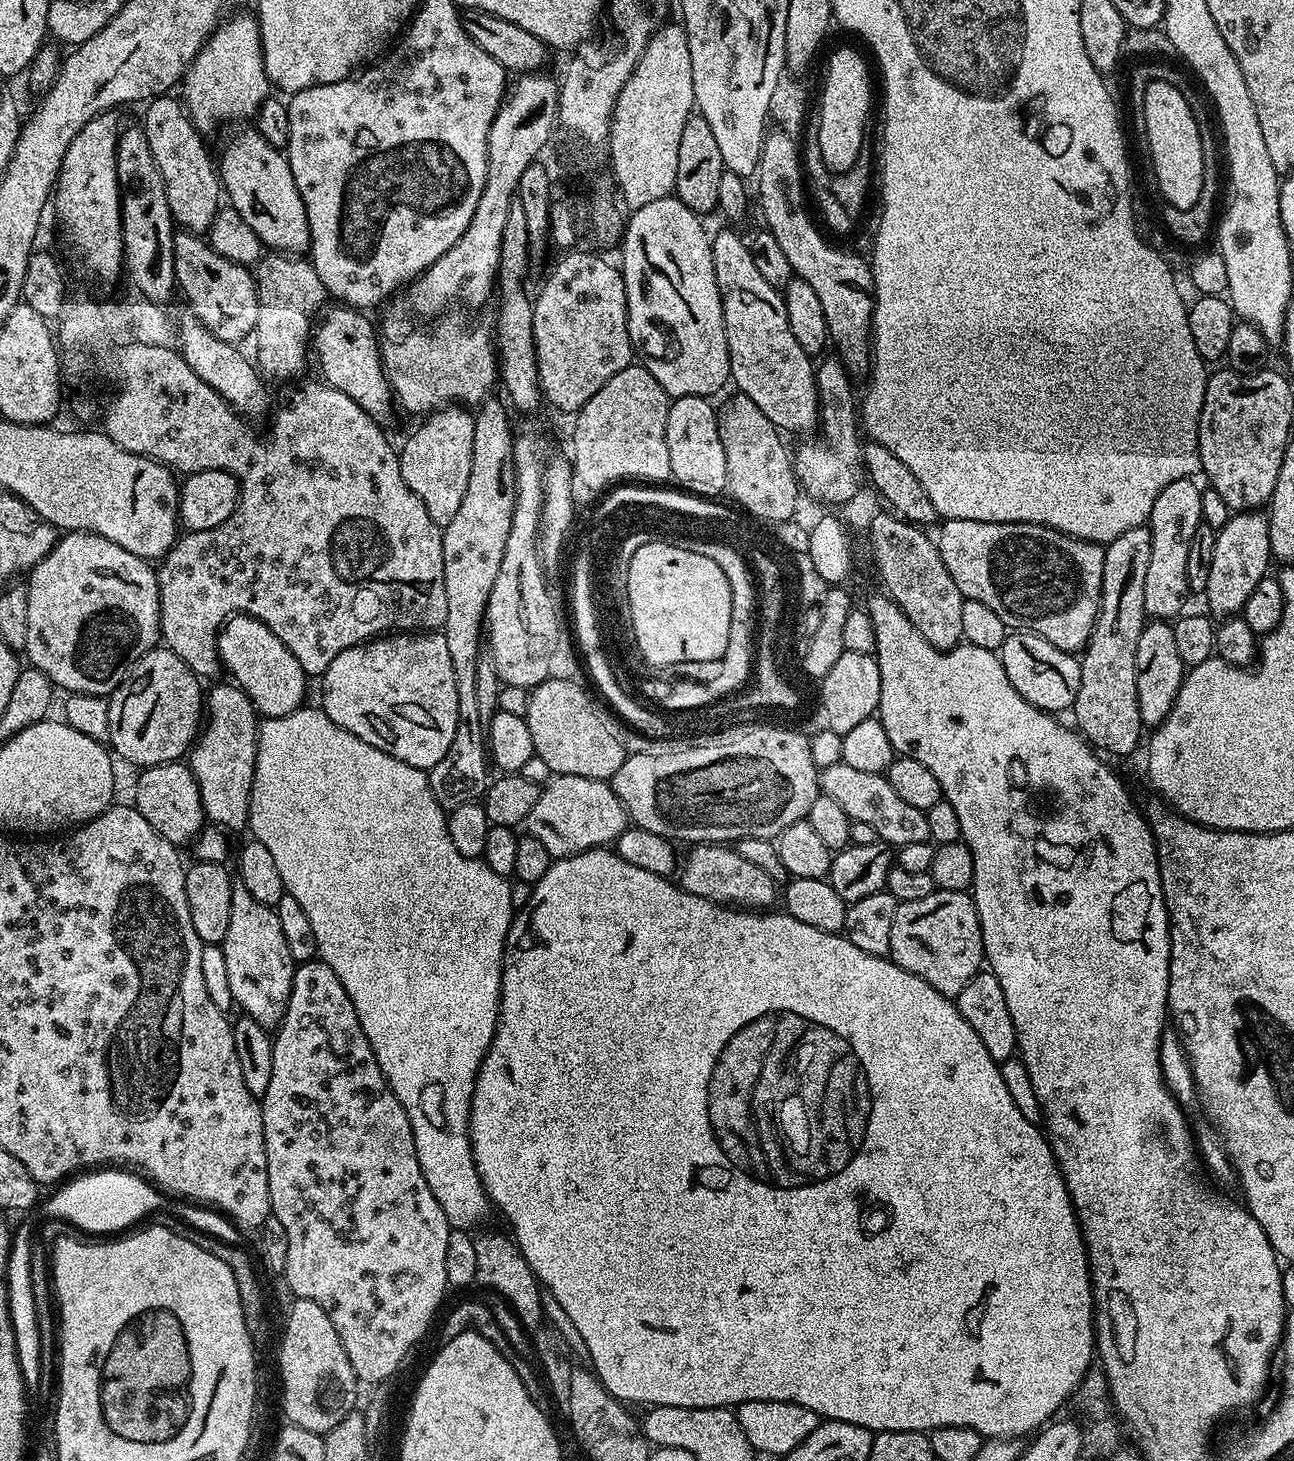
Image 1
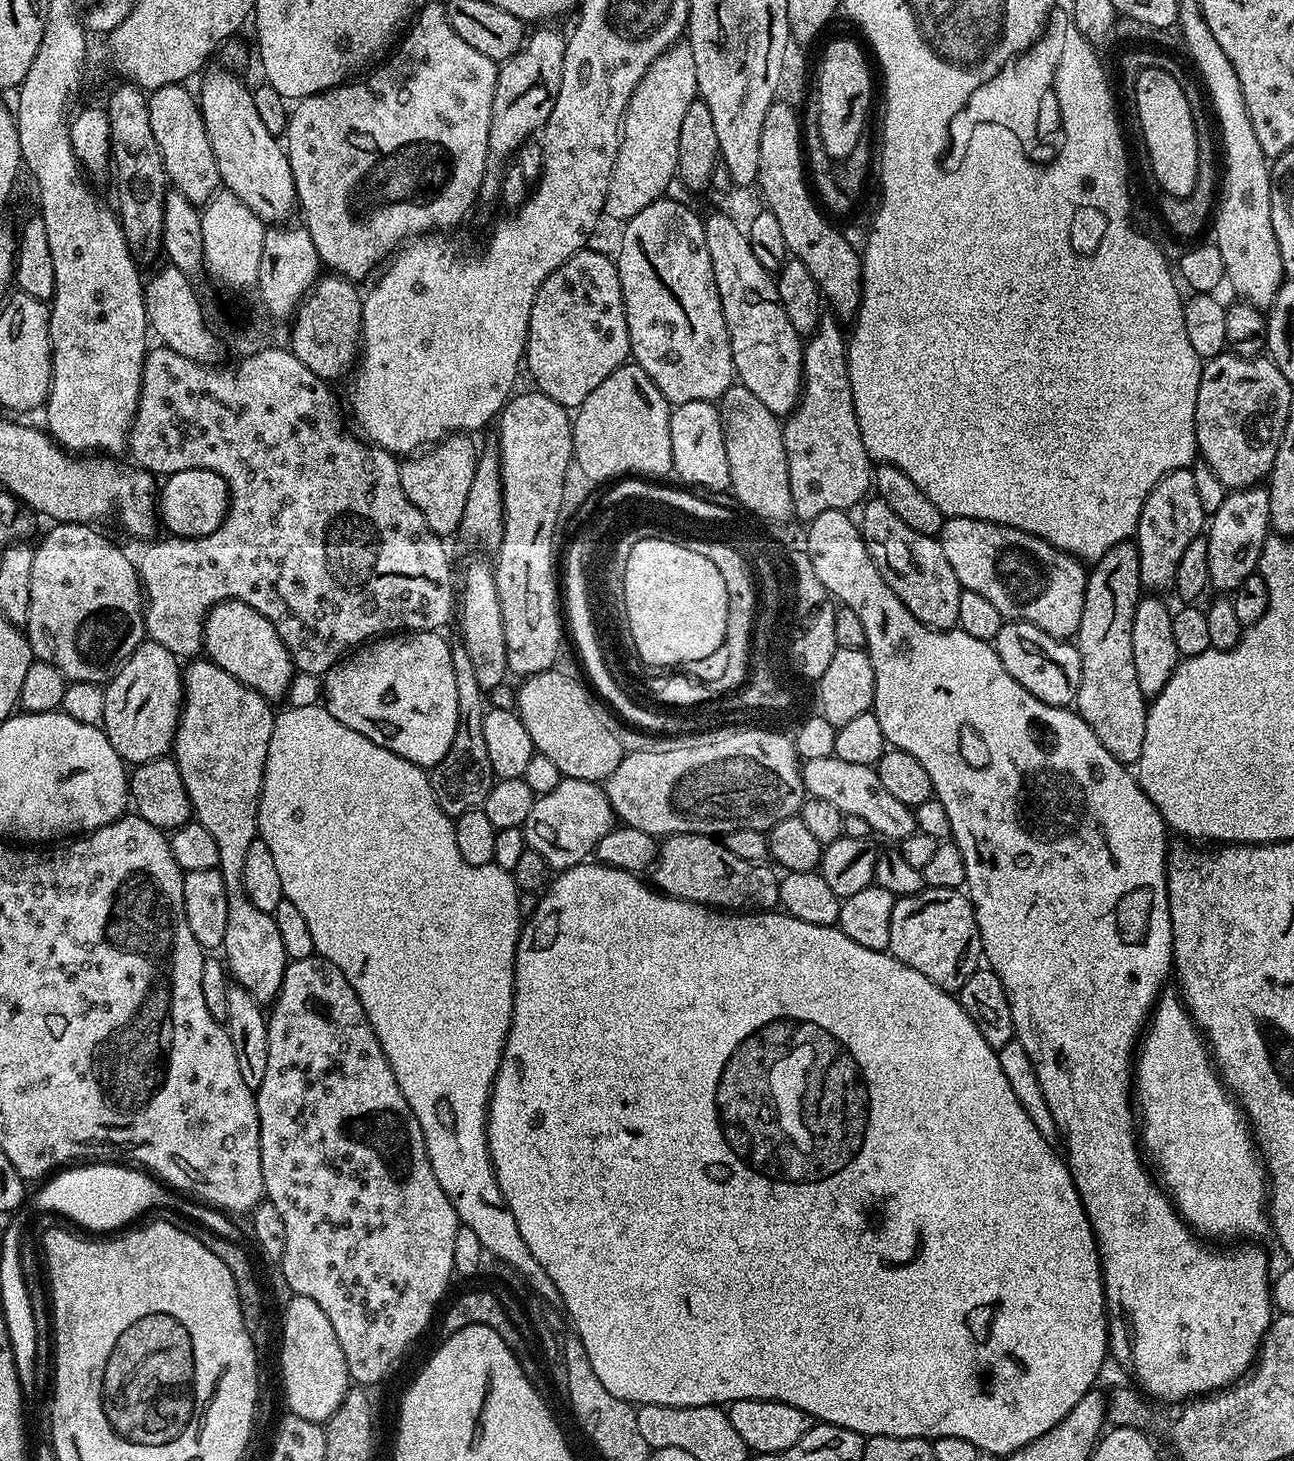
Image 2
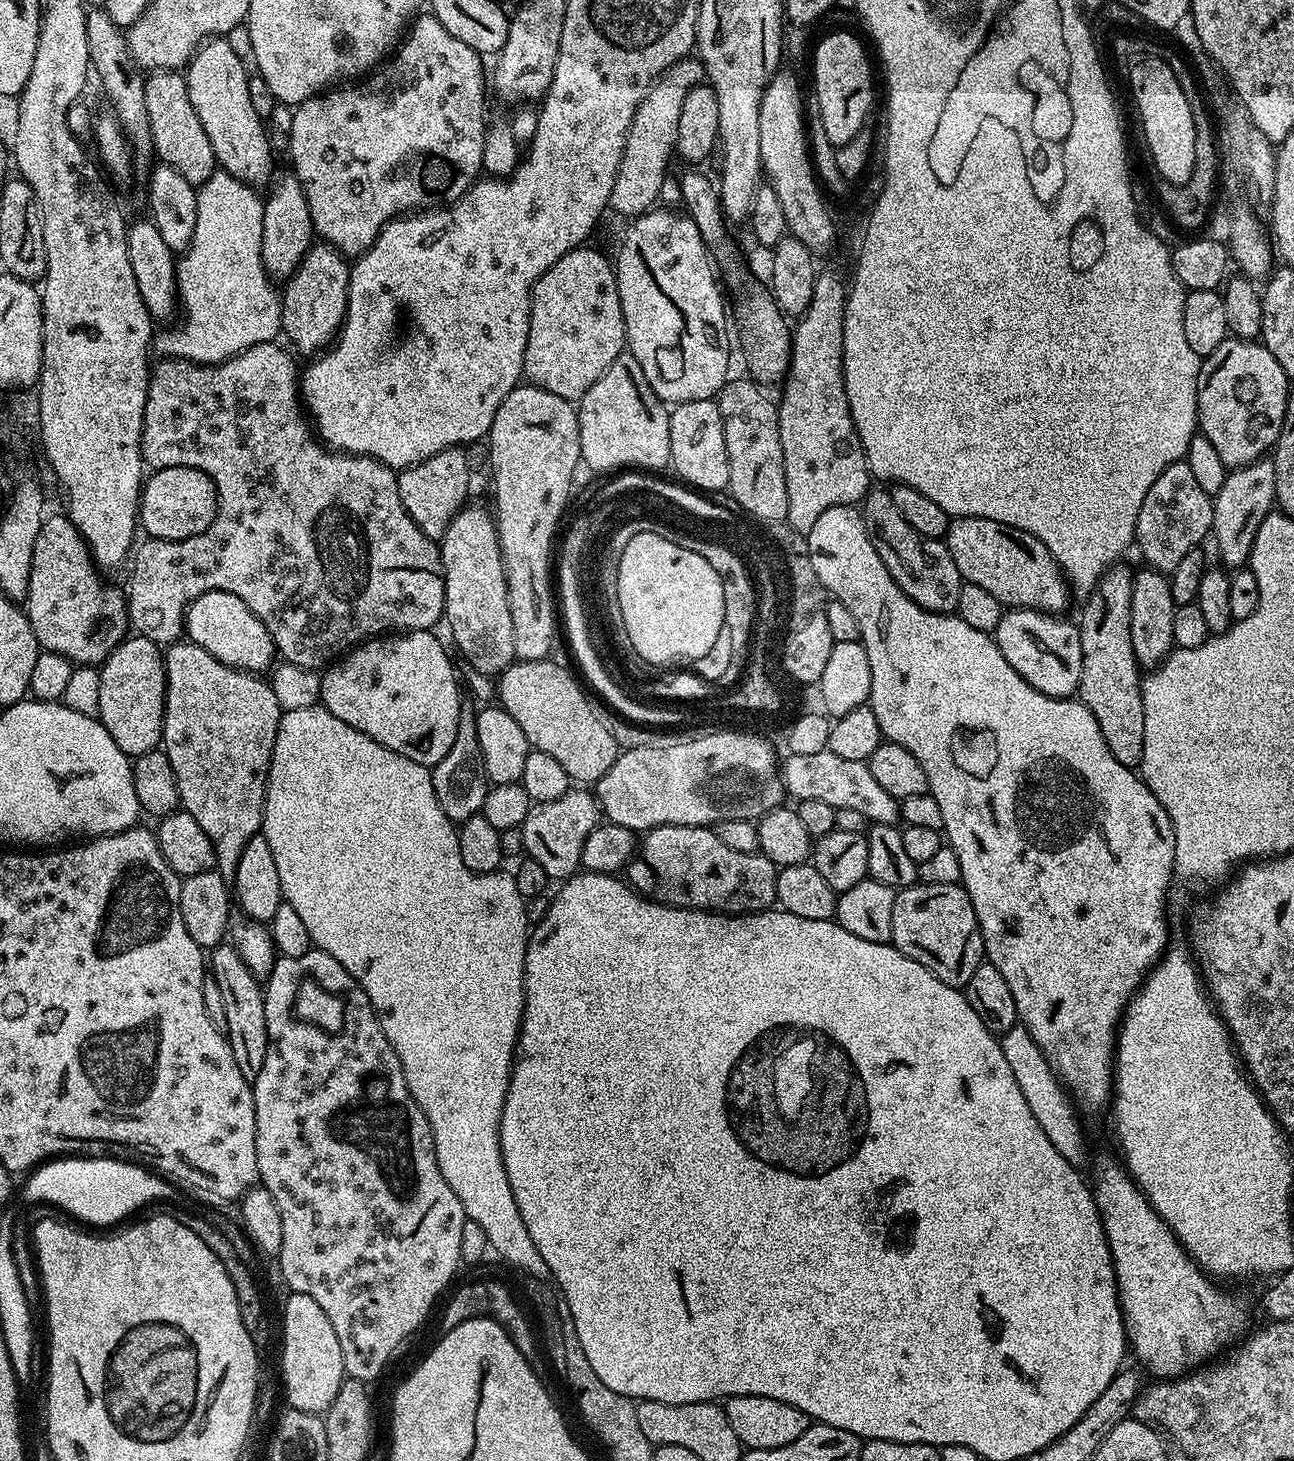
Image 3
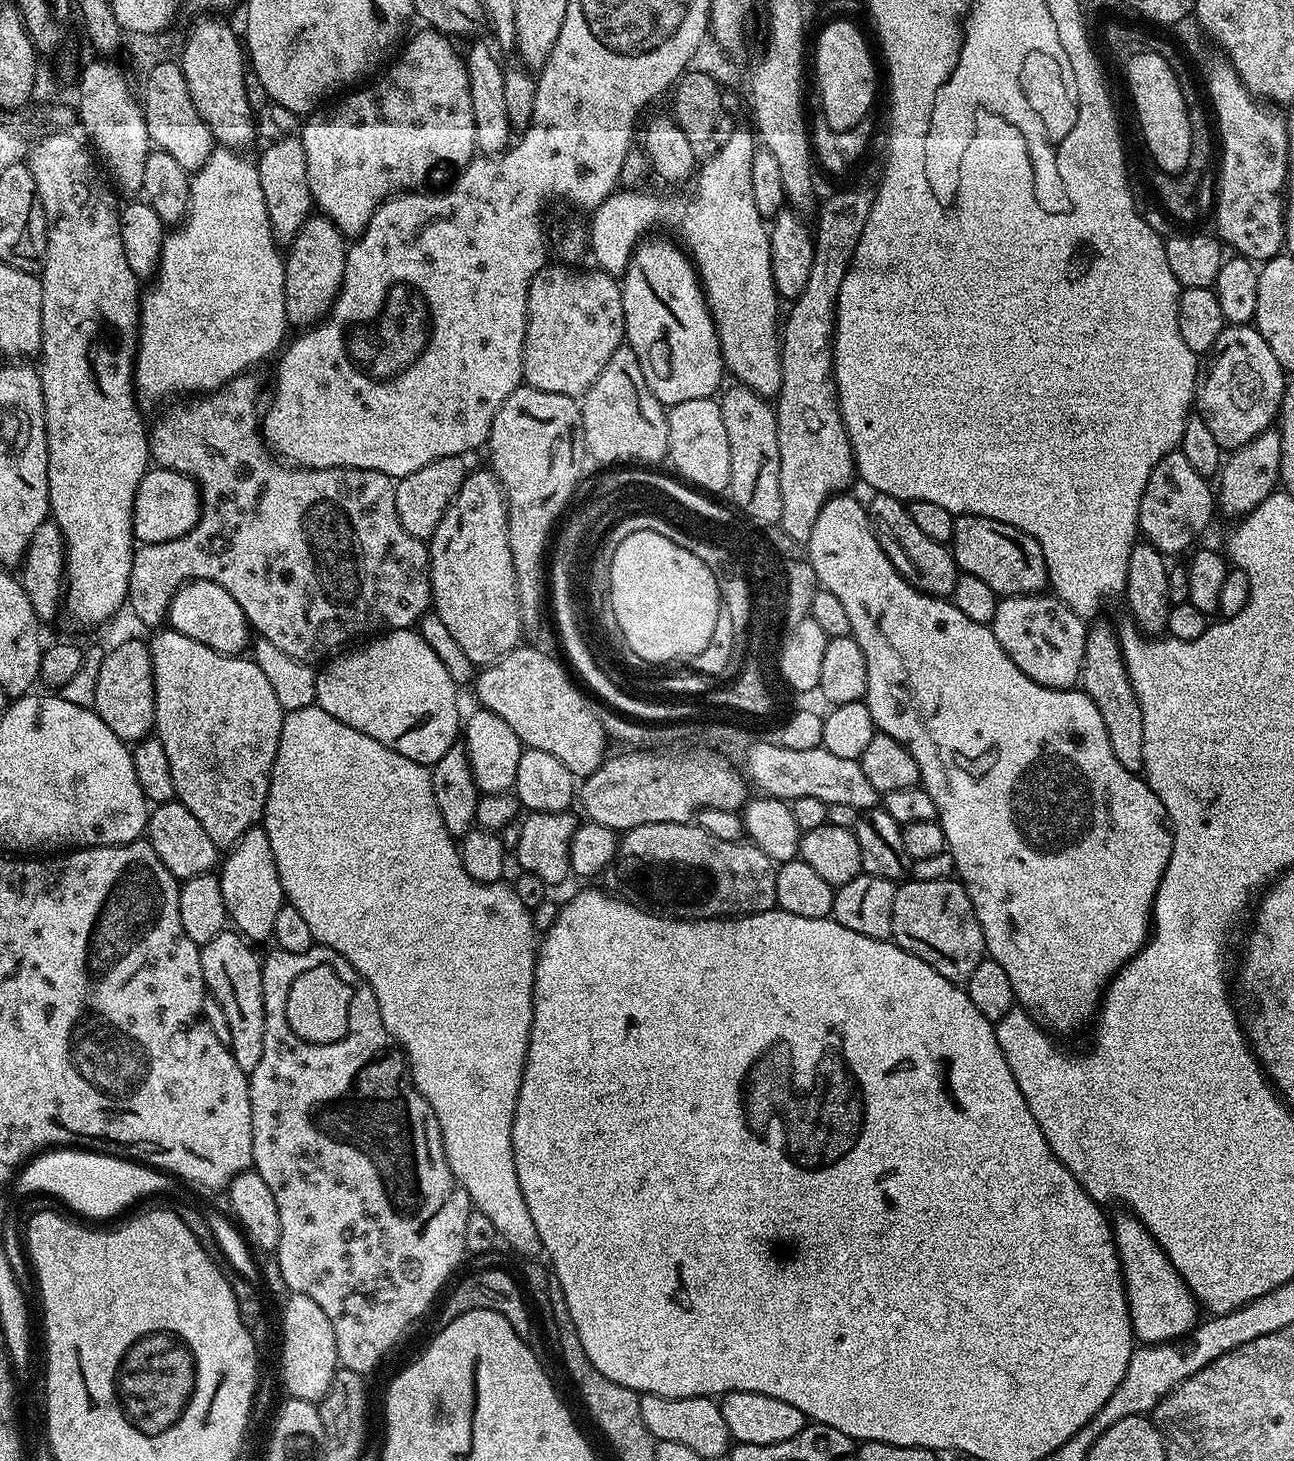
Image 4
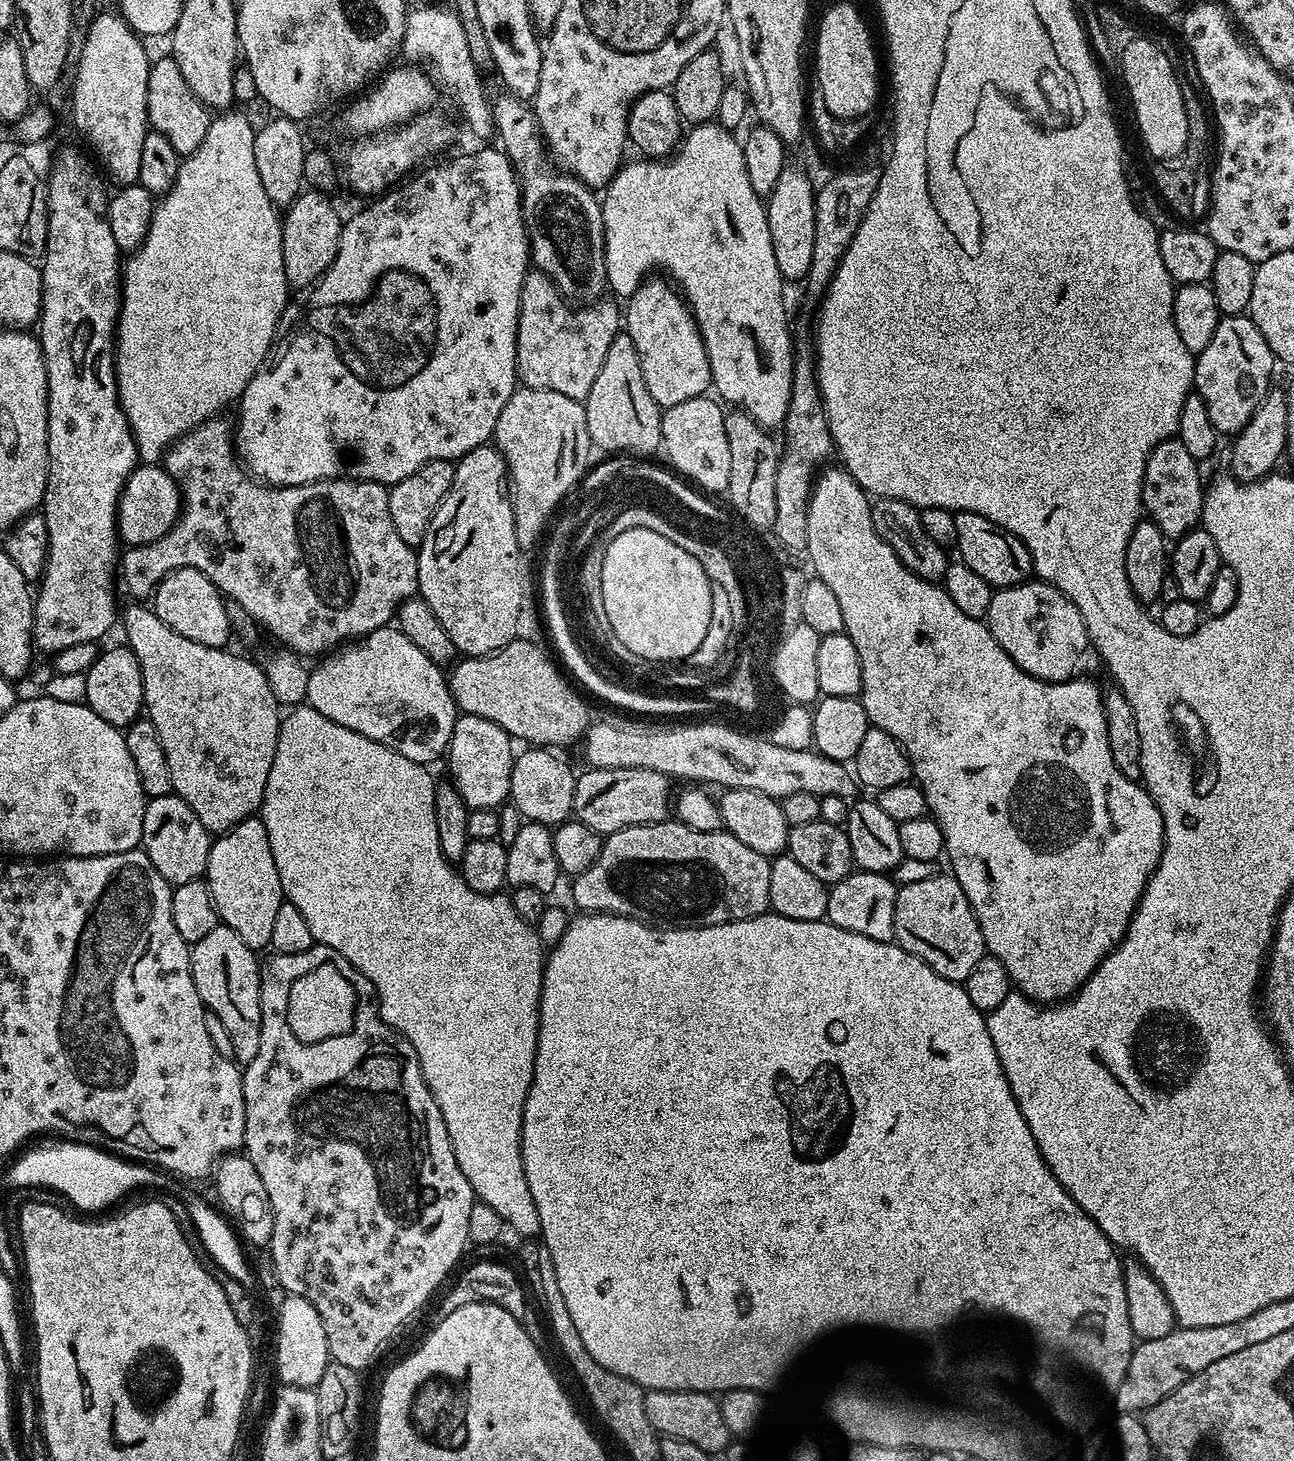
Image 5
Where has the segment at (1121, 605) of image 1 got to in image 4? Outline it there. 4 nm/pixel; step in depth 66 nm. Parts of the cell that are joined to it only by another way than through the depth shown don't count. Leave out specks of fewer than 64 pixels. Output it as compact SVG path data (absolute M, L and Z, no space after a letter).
M1108 624L1091 625L1088 628L1086 638L1086 650L1084 651L1084 669L1080 672L1079 683L1082 691L1098 706L1098 714L1102 714L1102 722L1106 722L1106 734L1110 738L1110 750L1114 750L1114 758L1126 766L1126 770L1139 773L1144 766L1144 743L1142 742L1142 710L1138 706L1138 698L1132 689L1132 683L1128 677L1128 671L1122 658L1120 649L1120 637L1115 627Z

